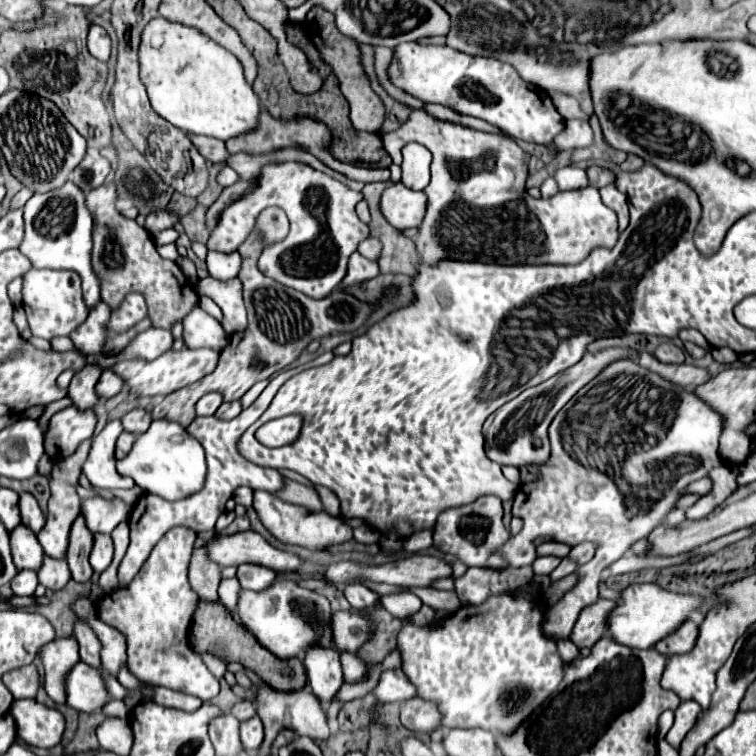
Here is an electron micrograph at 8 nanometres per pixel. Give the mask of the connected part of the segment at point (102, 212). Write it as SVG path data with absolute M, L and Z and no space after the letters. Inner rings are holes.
M110 183L108 187L102 185L86 195L86 207L90 209L94 229L92 229L92 265L94 273L102 277L102 293L100 299L110 305L110 309L118 309L122 297L126 293L142 293L148 305L148 319L152 327L172 329L174 323L182 321L190 309L198 307L198 293L190 287L184 273L178 269L174 261L162 259L156 251L156 245L150 233L140 227L134 219L126 219L114 207L116 201L116 187ZM176 279L176 281L170 281ZM154 301L162 301L162 305L154 305Z

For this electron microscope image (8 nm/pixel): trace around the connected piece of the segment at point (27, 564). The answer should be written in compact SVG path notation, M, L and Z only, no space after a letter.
M18 525L18 529L10 531L10 545L12 545L12 557L14 565L18 569L38 569L44 559L44 551L30 529L24 525Z

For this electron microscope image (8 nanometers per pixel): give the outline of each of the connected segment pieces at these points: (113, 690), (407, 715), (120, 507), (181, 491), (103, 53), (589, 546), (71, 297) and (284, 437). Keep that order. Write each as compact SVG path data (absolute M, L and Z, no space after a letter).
M102 671L102 675L104 675L104 679L106 679L106 687L108 687L110 695L112 695L114 699L126 699L126 693L130 693L130 691L128 691L126 687L122 687L122 685L118 683L118 679L110 677L108 673L104 673L104 671Z
M412 697L402 707L400 721L410 731L432 733L440 727L442 713L438 713L438 705L434 705L434 701L422 701L420 697Z
M90 497L82 501L82 515L92 533L112 533L118 523L128 521L130 511L132 507L118 497L110 501L104 497Z
M152 421L150 429L136 437L130 453L118 461L118 473L132 477L144 493L154 493L166 501L180 501L182 497L188 497L190 493L202 489L206 481L204 449L176 421Z
M90 25L88 29L88 51L98 61L108 61L110 57L110 37L100 25Z
M584 541L582 545L572 547L570 557L572 557L572 559L576 559L576 561L578 561L578 565L584 565L584 563L588 563L588 561L594 557L596 549L598 549L598 545L594 545L594 543L590 543L590 541Z
M30 269L24 275L22 299L28 325L34 337L52 339L58 335L70 335L86 319L86 305L82 301L80 277L74 271L54 271L54 269Z
M290 415L284 419L265 423L257 430L256 435L260 443L264 443L269 448L277 448L286 443L292 443L298 437L300 427L302 427L302 419L296 415Z

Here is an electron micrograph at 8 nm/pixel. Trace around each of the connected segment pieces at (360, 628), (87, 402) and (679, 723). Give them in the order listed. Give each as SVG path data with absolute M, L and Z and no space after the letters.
M338 611L332 617L334 647L354 653L368 639L368 621L360 613Z
M86 365L80 371L74 373L70 385L68 385L68 397L74 401L78 409L92 409L98 403L98 395L94 391L98 379L100 379L100 369L94 365Z
M684 701L678 705L678 709L674 711L674 725L666 735L666 741L680 749L682 739L686 737L686 733L692 729L692 725L696 723L696 717L700 713L700 705L696 701Z

